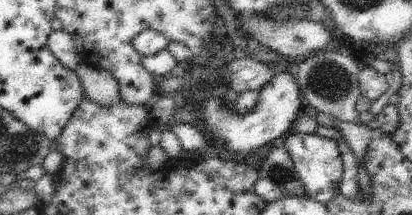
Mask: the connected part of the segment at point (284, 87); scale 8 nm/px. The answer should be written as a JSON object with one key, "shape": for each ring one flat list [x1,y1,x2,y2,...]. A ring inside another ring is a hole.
{"shape":[[288,71,280,72,261,87,258,103,254,109,241,116,225,108,225,104,218,98,210,97,204,100,203,116,207,118,207,126,211,131,213,146,221,142,233,154,247,154,260,146,270,143,276,138,281,138,285,132,294,126,296,119,302,113,301,89,296,78]]}

